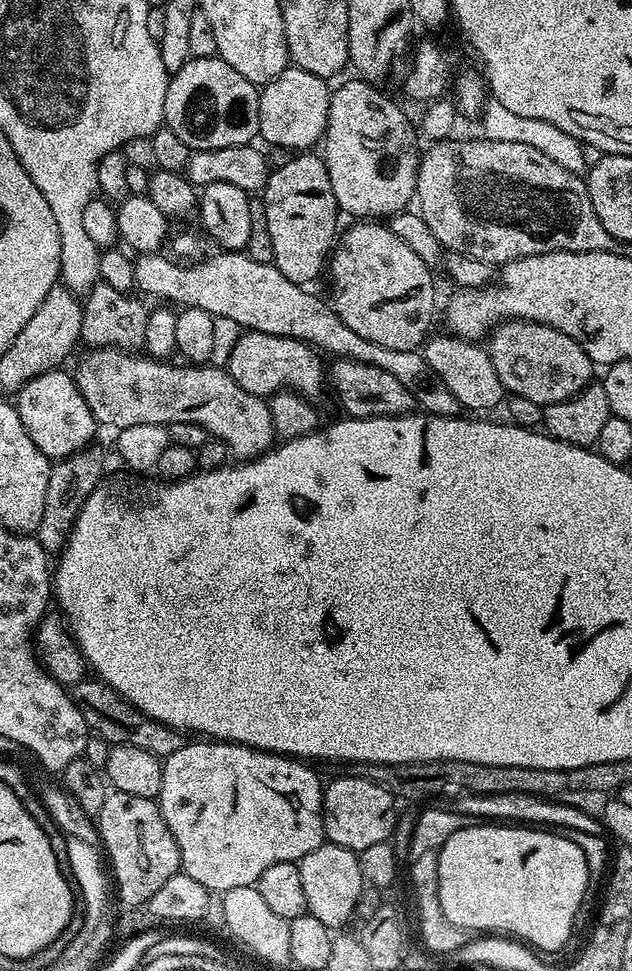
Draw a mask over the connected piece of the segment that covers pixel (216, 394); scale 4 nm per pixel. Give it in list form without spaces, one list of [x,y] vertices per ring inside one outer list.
[[[94,348],[85,351],[85,356],[81,358],[80,365],[74,371],[74,379],[76,385],[80,387],[82,398],[86,398],[86,406],[90,406],[90,410],[94,414],[97,425],[104,426],[109,424],[112,430],[119,430],[126,426],[138,426],[139,424],[177,424],[178,422],[190,422],[197,424],[199,428],[204,429],[205,433],[211,439],[220,440],[228,447],[229,453],[233,457],[239,458],[241,461],[248,462],[253,458],[264,455],[273,447],[274,441],[277,439],[276,431],[274,430],[274,422],[270,418],[270,410],[268,409],[268,400],[250,394],[246,390],[242,390],[242,386],[238,386],[238,382],[234,382],[234,378],[223,367],[220,366],[184,366],[188,368],[175,368],[172,362],[165,362],[163,359],[152,359],[147,354],[137,354],[132,350],[122,348]]]

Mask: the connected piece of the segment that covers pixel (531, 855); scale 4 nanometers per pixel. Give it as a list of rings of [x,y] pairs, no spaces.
[[[479,822],[473,828],[458,830],[450,835],[439,848],[436,861],[438,898],[450,922],[459,928],[477,928],[476,932],[480,934],[511,934],[541,953],[558,951],[571,938],[580,903],[590,892],[586,856],[582,850],[568,838],[555,836],[536,826]]]

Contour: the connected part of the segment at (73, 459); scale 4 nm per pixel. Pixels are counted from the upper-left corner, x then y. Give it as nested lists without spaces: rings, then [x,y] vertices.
[[[89,446],[65,460],[53,463],[46,482],[46,510],[42,513],[40,528],[34,534],[49,554],[56,554],[68,543],[74,522],[90,494],[101,487],[100,475],[104,472],[104,452],[97,446]]]

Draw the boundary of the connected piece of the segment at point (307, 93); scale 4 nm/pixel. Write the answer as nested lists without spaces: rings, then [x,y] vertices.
[[[289,66],[282,70],[274,79],[268,81],[259,89],[260,109],[258,118],[260,119],[259,135],[264,136],[265,145],[276,145],[279,148],[289,150],[312,150],[321,143],[324,132],[328,129],[328,97],[330,95],[330,84],[325,77],[315,76],[306,70],[295,66]]]

